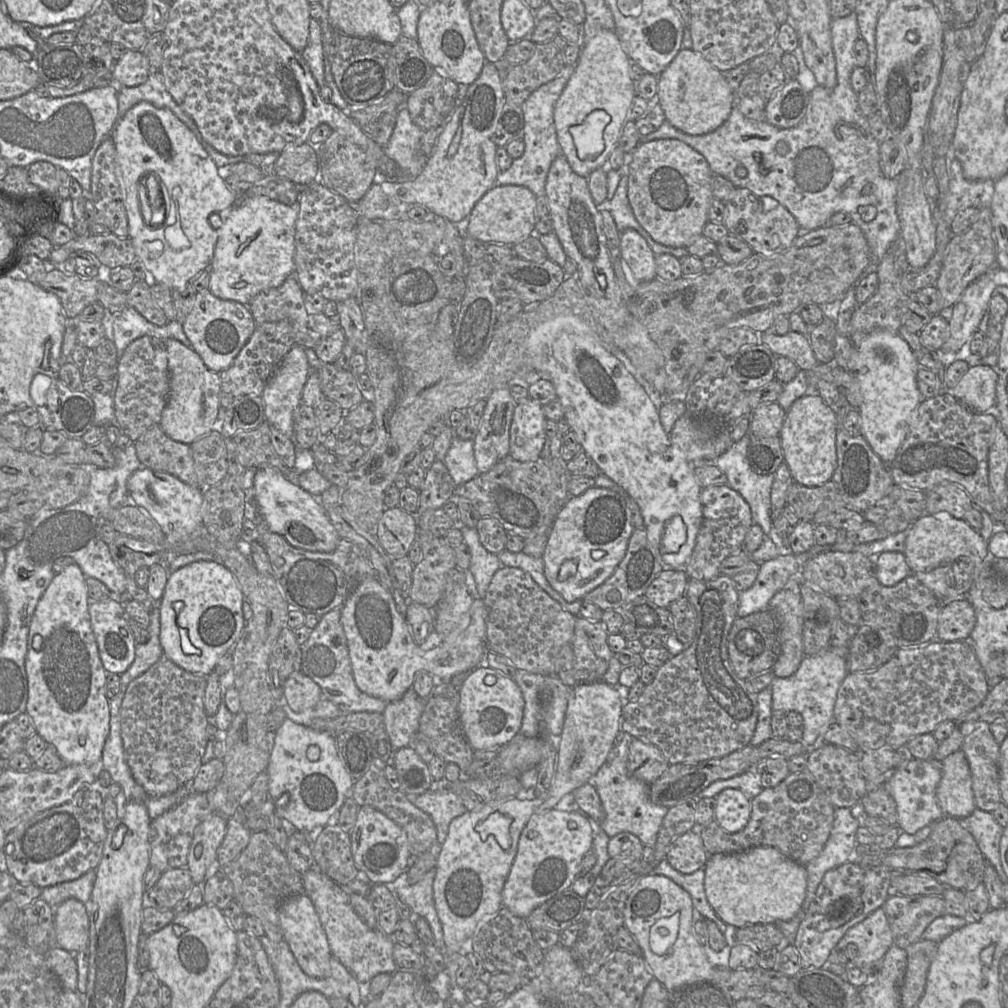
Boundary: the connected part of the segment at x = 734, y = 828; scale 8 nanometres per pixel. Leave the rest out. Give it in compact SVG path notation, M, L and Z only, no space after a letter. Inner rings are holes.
M727 788L716 796L715 820L729 833L741 831L749 821L751 800L738 789Z

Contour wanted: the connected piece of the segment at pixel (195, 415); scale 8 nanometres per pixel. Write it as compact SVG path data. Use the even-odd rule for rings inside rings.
M173 338L166 340L165 345L170 390L159 426L172 440L190 445L212 429L216 429L221 379L219 373L205 366L201 357L192 348Z

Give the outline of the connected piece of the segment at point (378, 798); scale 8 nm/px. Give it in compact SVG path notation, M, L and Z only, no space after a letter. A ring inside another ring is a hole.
M373 759L367 772L356 782L351 789L351 796L358 806L370 806L382 812L395 822L404 832L410 852L410 863L420 854L429 850L437 841L436 827L431 817L417 808L405 794L390 787L385 777L385 763Z

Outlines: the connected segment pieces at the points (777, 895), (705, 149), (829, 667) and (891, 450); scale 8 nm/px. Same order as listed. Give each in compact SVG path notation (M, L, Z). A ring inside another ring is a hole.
M770 846L713 854L705 865L706 898L719 918L736 928L790 920L802 907L806 887L806 867Z
M852 11L849 15L832 19L831 21L831 38L832 38L832 47L834 52L834 57L836 61L836 79L837 84L833 88L825 88L823 86L817 85L814 90L810 93L810 99L807 106L807 110L802 121L792 128L778 128L769 124L765 120L756 121L746 118L739 110L737 104L734 104L730 115L724 121L724 123L719 126L716 130L702 135L689 135L686 134L674 126L672 126L668 121L664 121L663 124L654 132L650 133L647 136L640 136L640 143L648 142L657 139L677 139L680 140L694 150L699 152L707 160L709 167L713 174L721 175L726 179L730 180L735 187L747 188L753 192L757 197L770 196L777 200L781 205L783 205L797 220L802 231L810 231L822 226L825 226L829 223L830 217L836 212L846 212L850 214L852 222L857 224L862 232L864 233L871 252L871 265L866 269L866 273L876 270L876 266L879 261L883 258L888 249L894 244L897 238L900 236L900 221L897 213L897 179L896 178L887 178L883 175L880 168L880 155L879 155L879 146L880 142L877 141L870 130L868 118L865 117L859 108L858 104L858 93L856 93L850 82L850 76L853 69L856 67L856 59L854 54L854 45L857 39L860 38L860 31L857 22L857 14Z
M828 648L827 650L812 656L804 656L798 670L787 678L773 677L772 710L775 713L798 712L802 715L802 738L804 746L817 748L823 745L823 738L829 727L834 723L834 707L837 692L848 674L847 649Z
M884 329L874 330L854 345L848 362L863 397L857 408L861 419L860 435L885 464L895 459L908 433L911 414L923 400L917 385L919 367L908 343L898 333Z

